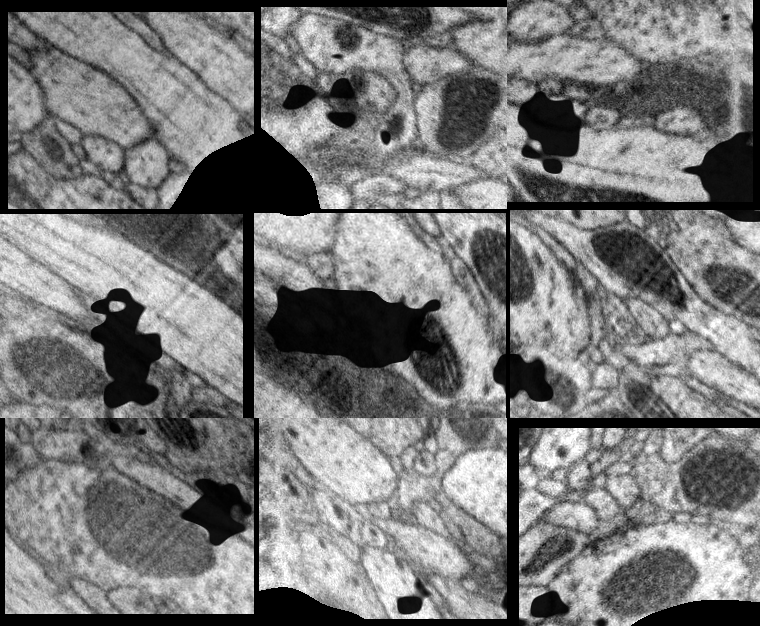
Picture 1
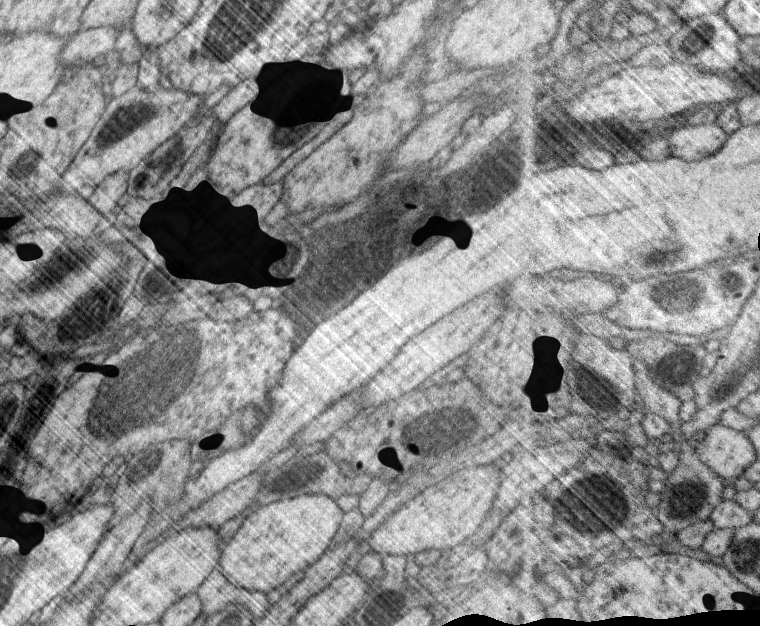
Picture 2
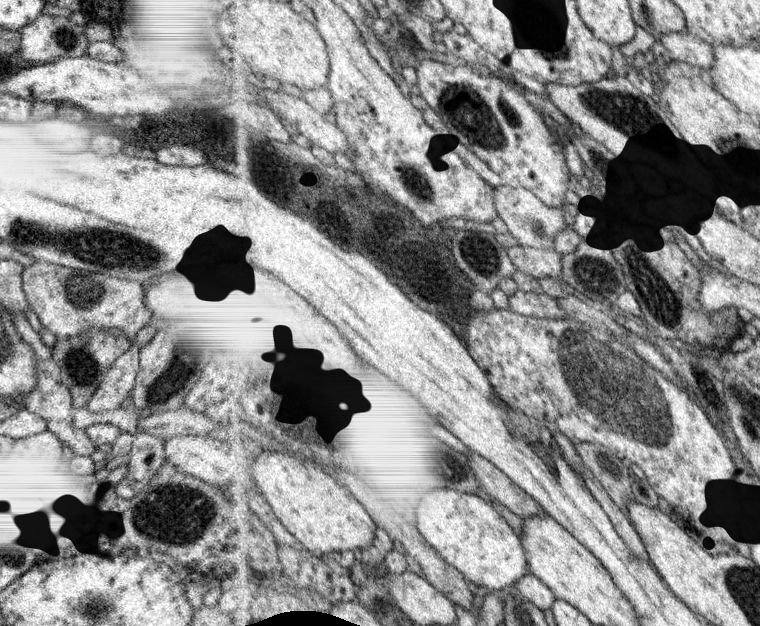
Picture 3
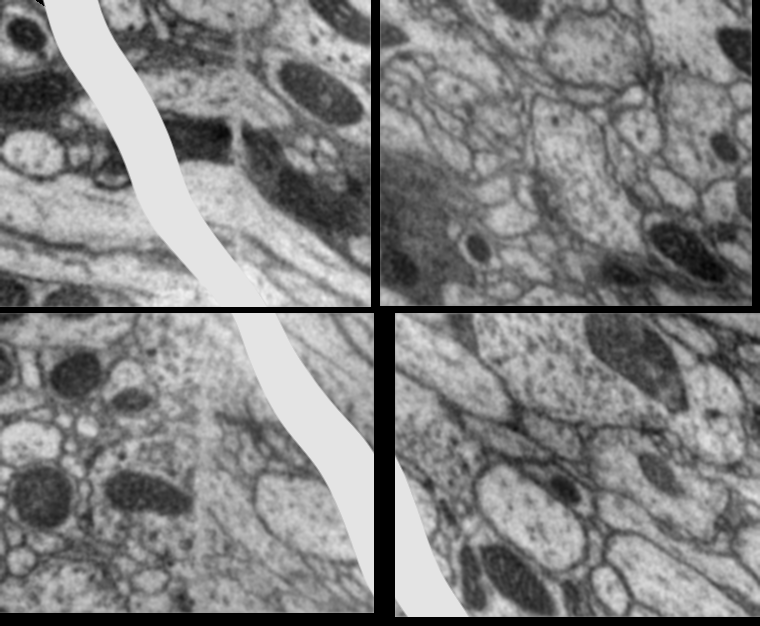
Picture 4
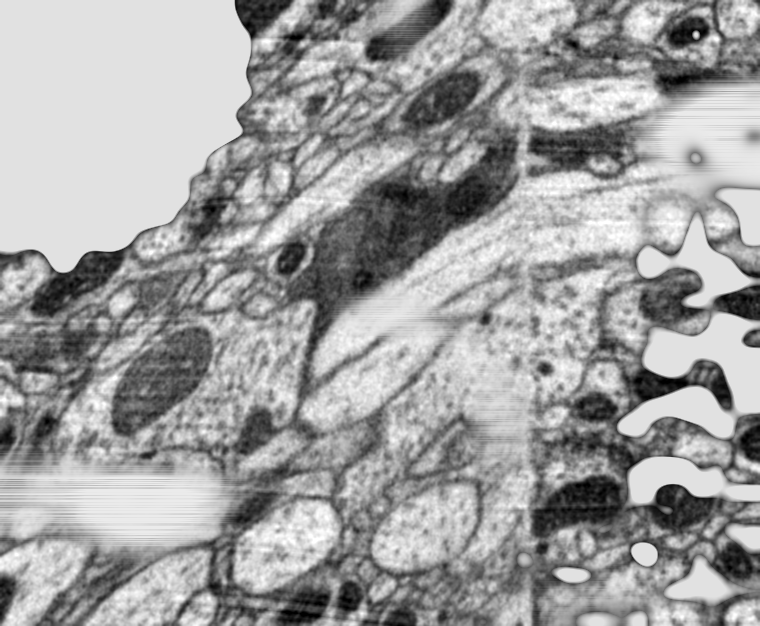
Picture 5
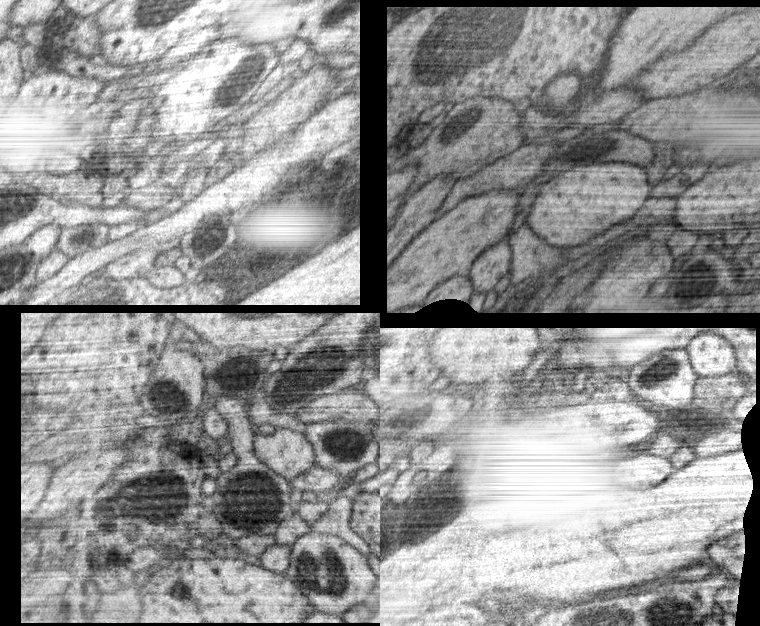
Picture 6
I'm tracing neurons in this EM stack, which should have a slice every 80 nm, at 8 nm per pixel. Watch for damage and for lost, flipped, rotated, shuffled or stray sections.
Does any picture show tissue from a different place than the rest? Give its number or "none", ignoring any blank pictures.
none

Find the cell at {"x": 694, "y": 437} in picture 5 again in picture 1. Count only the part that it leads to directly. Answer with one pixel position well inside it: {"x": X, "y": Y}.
{"x": 564, "y": 437}

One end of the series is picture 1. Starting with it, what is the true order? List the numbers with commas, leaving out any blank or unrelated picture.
1, 3, 2, 6, 5, 4

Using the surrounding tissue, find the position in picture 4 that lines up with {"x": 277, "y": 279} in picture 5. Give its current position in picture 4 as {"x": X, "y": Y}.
{"x": 496, "y": 268}

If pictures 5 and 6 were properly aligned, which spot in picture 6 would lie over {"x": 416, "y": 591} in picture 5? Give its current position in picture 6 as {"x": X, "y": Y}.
{"x": 717, "y": 251}

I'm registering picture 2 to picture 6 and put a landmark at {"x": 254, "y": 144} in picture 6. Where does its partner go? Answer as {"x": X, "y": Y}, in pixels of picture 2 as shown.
{"x": 324, "y": 171}

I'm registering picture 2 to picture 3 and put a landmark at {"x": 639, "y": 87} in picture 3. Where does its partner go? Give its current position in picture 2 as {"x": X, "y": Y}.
{"x": 121, "y": 91}

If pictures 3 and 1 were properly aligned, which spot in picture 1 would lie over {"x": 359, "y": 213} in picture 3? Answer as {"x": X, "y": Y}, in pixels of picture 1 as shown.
{"x": 366, "y": 392}

